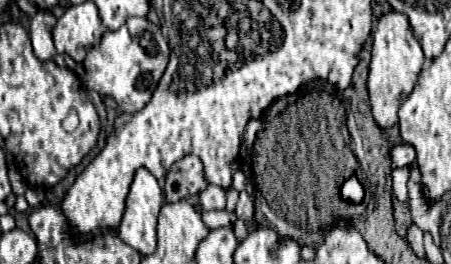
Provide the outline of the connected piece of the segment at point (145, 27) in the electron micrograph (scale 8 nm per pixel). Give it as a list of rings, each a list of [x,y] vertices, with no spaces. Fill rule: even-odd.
[[[131,17],[121,29],[107,31],[101,41],[87,53],[83,61],[85,83],[101,97],[113,97],[121,113],[137,113],[149,103],[167,67],[167,61],[169,47],[161,35],[161,29],[145,17]]]

